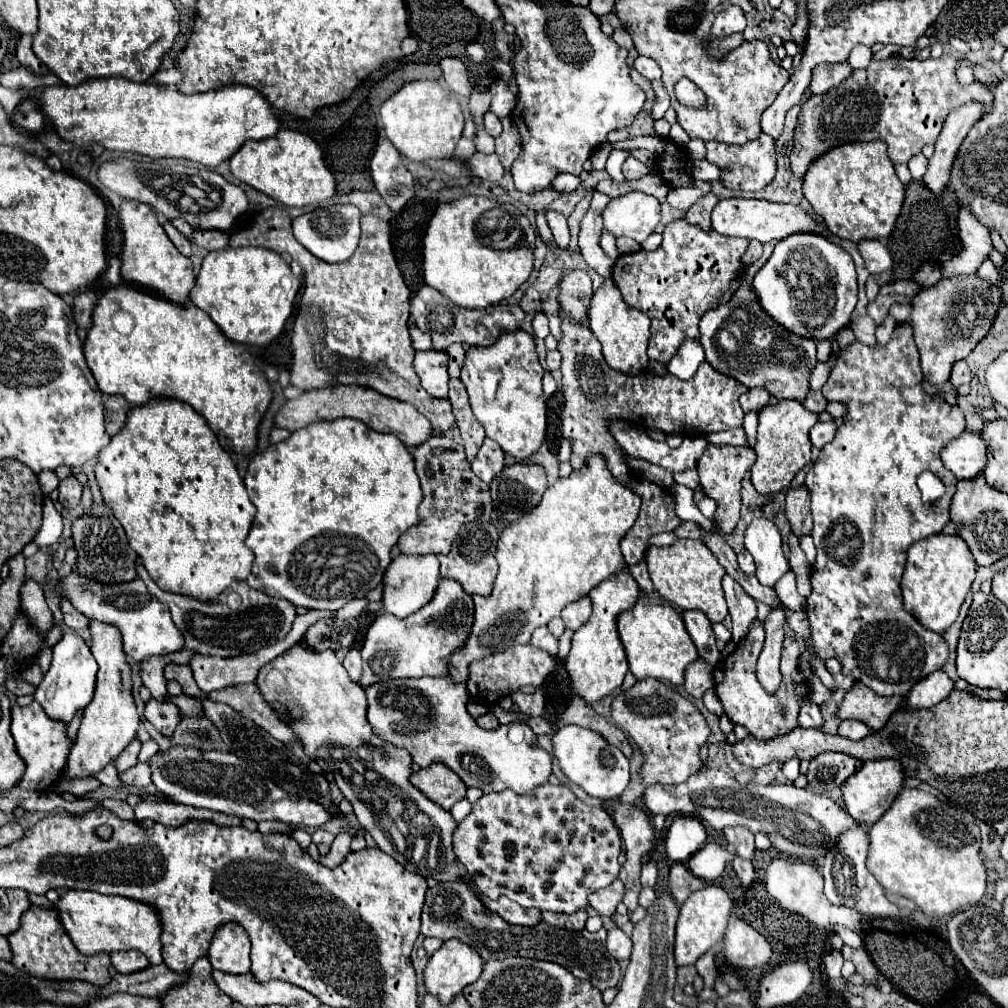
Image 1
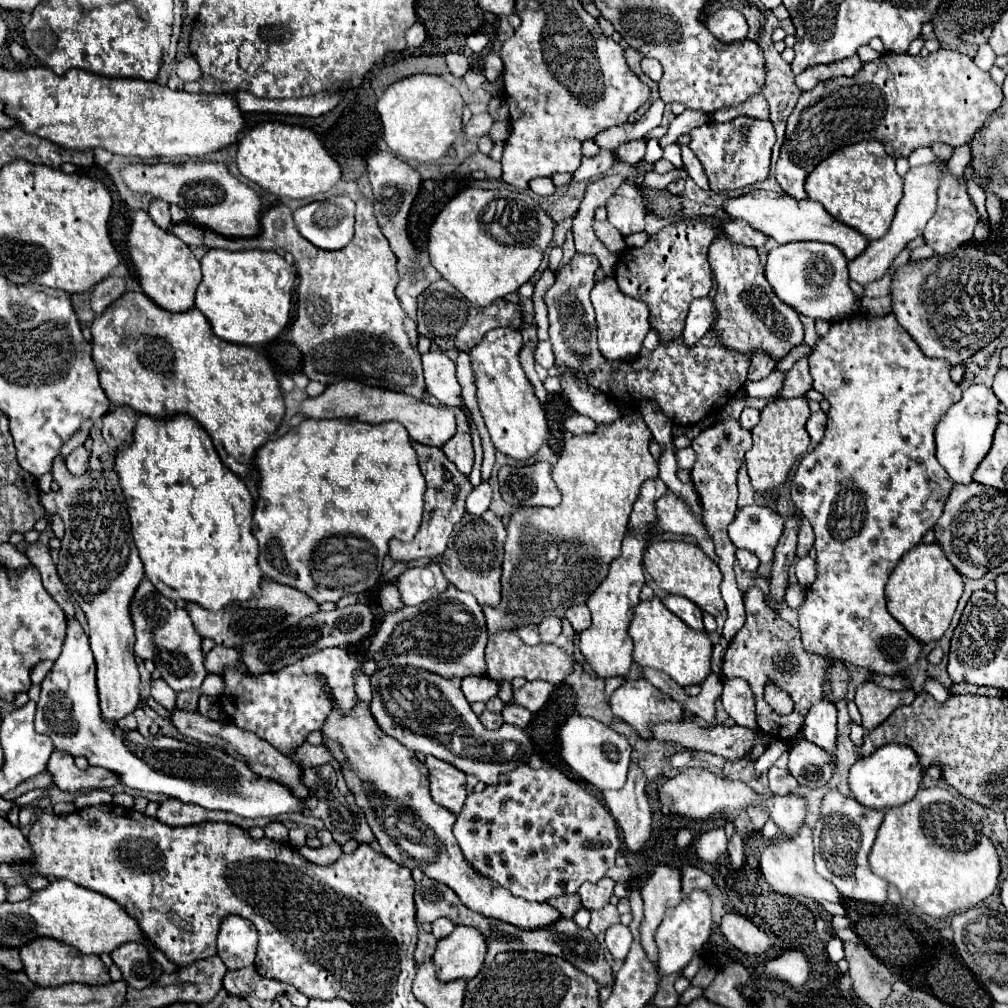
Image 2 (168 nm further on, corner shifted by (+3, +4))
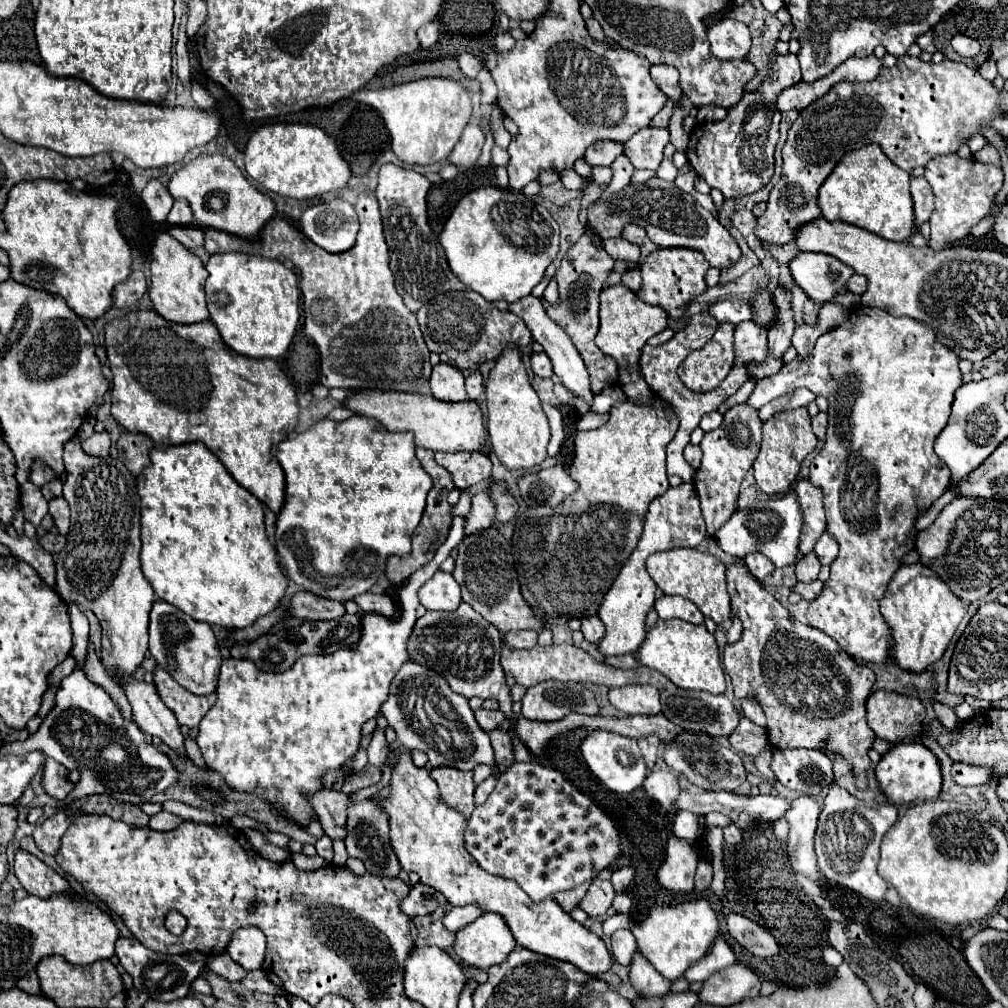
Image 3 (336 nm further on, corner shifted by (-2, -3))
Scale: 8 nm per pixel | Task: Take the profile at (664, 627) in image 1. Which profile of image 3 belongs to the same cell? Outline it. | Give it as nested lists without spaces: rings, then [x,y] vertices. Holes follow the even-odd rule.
[[[659,619],[655,627],[647,631],[647,639],[639,649],[639,663],[659,671],[679,689],[699,689],[713,695],[725,691],[725,675],[719,661],[717,643],[705,625],[691,625],[681,619]]]

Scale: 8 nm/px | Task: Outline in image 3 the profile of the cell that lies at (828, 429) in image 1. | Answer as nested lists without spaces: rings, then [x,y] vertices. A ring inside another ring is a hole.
[[[821,413],[817,417],[813,417],[813,433],[817,435],[819,443],[825,441],[825,429],[827,429],[827,413]]]

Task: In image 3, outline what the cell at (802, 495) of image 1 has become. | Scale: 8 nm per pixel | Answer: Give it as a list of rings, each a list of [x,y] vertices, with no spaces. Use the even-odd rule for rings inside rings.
[[[815,553],[803,555],[803,557],[797,561],[797,569],[795,569],[797,581],[803,581],[803,583],[815,581],[819,569],[821,569],[821,563],[819,563],[819,559],[817,559]]]

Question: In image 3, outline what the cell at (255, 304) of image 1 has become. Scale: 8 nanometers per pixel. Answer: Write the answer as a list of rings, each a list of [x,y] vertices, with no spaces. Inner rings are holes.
[[[217,253],[211,255],[207,261],[207,309],[211,315],[211,321],[217,325],[223,341],[239,355],[247,357],[281,357],[299,325],[299,285],[295,271],[287,269],[281,261],[265,259],[259,255],[245,255],[245,253]]]

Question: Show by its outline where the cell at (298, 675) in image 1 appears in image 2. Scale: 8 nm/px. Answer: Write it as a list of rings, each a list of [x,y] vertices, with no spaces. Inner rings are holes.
[[[358,702],[356,712],[352,716],[336,716],[332,712],[332,720],[324,724],[322,732],[326,734],[326,744],[334,758],[340,760],[342,772],[346,778],[348,788],[356,796],[356,804],[362,804],[368,824],[382,848],[382,852],[400,866],[414,868],[418,866],[428,878],[444,882],[450,886],[464,906],[470,910],[496,918],[500,922],[512,924],[522,930],[536,930],[546,928],[562,918],[562,914],[552,908],[548,902],[528,902],[524,898],[512,896],[512,892],[498,886],[494,880],[480,876],[464,858],[454,834],[452,826],[456,816],[446,808],[440,808],[430,798],[430,782],[428,782],[428,768],[420,762],[412,750],[404,748],[398,740],[390,738],[380,730],[374,716],[368,710],[368,704]],[[402,814],[408,814],[412,820],[410,824],[402,820]],[[398,844],[406,844],[400,846]],[[428,844],[430,848],[418,848]]]

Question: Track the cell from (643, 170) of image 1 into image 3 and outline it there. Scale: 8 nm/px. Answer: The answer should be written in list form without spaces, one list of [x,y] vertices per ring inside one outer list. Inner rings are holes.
[[[641,129],[625,143],[625,155],[631,159],[635,169],[657,171],[667,143],[669,143],[667,129]]]

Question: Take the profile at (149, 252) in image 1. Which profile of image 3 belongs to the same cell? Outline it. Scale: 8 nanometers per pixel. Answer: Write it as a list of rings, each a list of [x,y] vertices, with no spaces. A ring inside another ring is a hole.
[[[169,233],[155,235],[153,247],[151,247],[151,287],[149,297],[153,303],[153,309],[173,323],[199,323],[209,319],[209,311],[205,305],[205,279],[207,269],[201,263],[201,259],[191,253],[187,247],[181,247]]]

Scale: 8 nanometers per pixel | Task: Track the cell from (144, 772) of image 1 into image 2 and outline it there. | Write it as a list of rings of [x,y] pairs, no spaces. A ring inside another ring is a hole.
[[[52,752],[48,762],[48,772],[54,780],[54,786],[64,792],[88,792],[88,790],[104,790],[110,786],[118,786],[120,782],[112,772],[106,772],[104,768],[86,768],[80,770],[74,764],[74,758],[70,758],[64,752]]]

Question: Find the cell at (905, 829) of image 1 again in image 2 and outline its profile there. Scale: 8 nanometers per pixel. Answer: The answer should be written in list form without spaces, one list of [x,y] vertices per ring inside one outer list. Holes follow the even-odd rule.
[[[924,788],[924,790],[918,790],[918,794],[916,794],[910,802],[886,810],[884,822],[882,822],[882,826],[880,826],[880,830],[878,830],[878,838],[876,838],[876,842],[874,842],[874,846],[872,846],[872,852],[870,852],[870,866],[872,866],[872,872],[878,874],[880,878],[884,878],[888,884],[894,884],[894,886],[898,888],[898,892],[900,892],[904,898],[910,898],[910,900],[916,904],[916,908],[920,908],[920,910],[922,910],[924,914],[928,914],[928,916],[942,918],[942,916],[948,916],[948,914],[958,912],[958,910],[970,910],[970,908],[974,908],[976,904],[980,904],[982,900],[986,900],[986,898],[996,890],[996,886],[998,886],[998,876],[1000,876],[1000,862],[998,862],[998,852],[996,852],[992,840],[982,832],[980,816],[974,812],[972,806],[976,806],[976,804],[974,804],[972,800],[960,796],[958,792],[954,794],[954,792],[944,790],[944,788]]]

